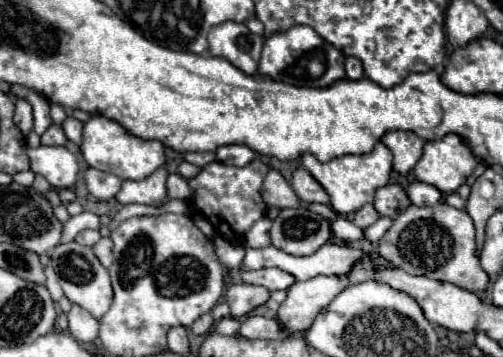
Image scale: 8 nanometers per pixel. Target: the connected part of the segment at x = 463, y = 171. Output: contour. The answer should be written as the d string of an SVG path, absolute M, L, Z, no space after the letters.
M448 134L424 144L424 154L414 166L414 176L420 182L436 186L442 194L450 194L466 182L476 164L478 158L468 142L458 134Z

